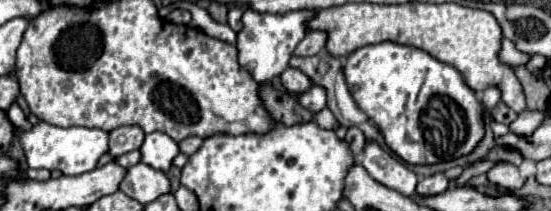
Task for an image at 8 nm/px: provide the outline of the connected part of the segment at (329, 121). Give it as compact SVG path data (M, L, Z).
M327 107L321 110L319 114L315 114L315 120L325 130L337 130L339 128L339 122L335 120L335 116L331 114L331 111Z

